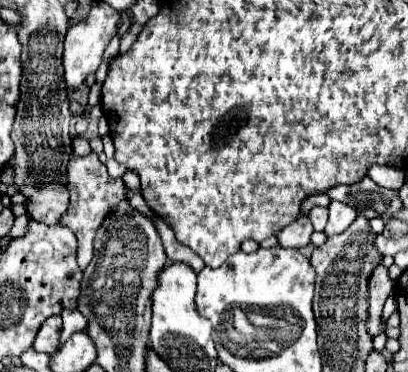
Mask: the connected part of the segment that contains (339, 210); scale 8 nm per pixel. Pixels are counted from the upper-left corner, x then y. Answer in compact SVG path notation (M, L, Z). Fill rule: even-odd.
M330 201L328 211L330 211L330 217L328 217L328 225L324 229L326 235L342 233L356 219L356 211L350 209L348 205L340 205L338 201Z

